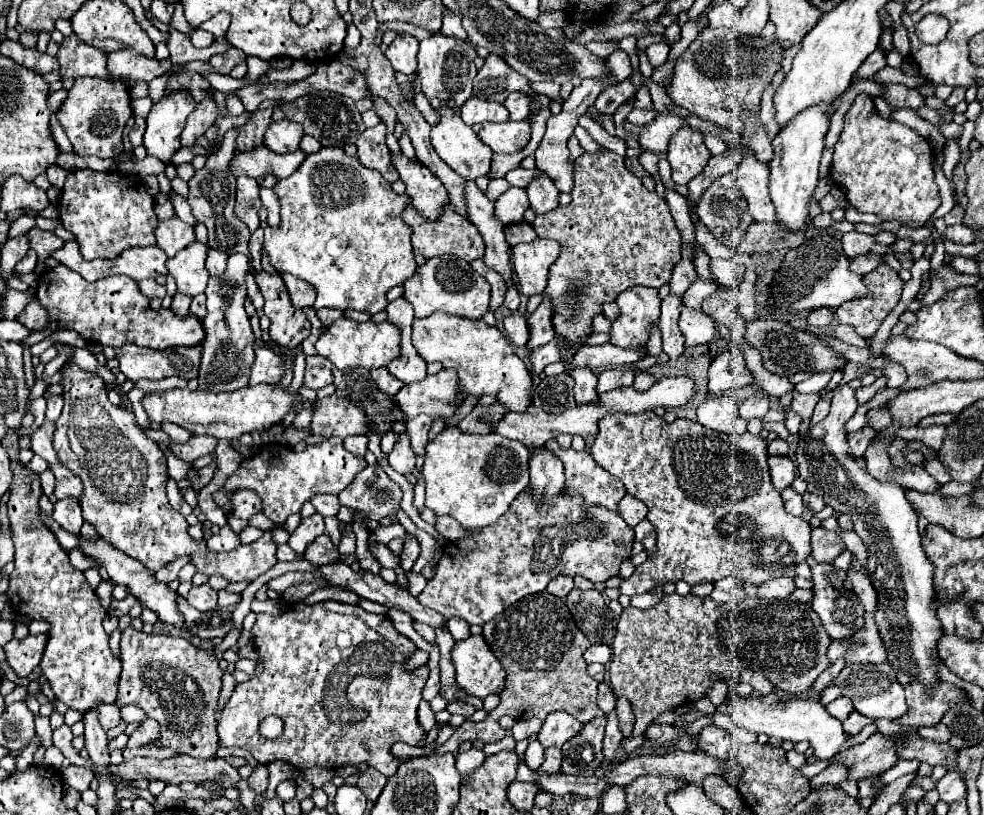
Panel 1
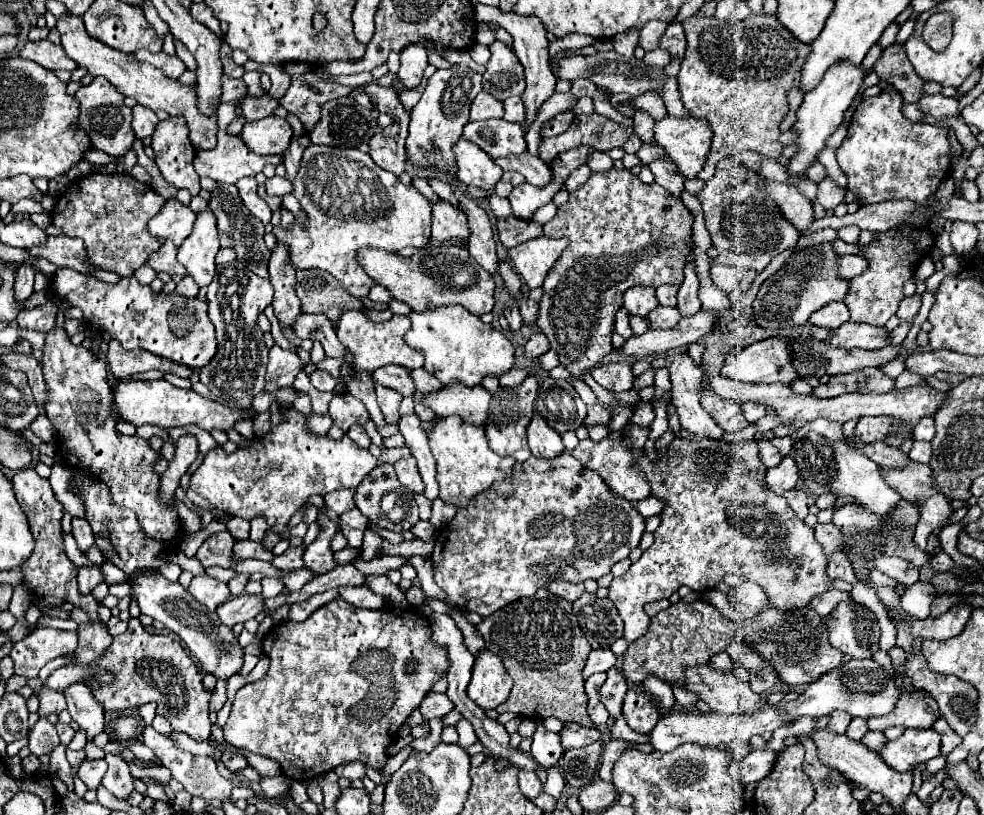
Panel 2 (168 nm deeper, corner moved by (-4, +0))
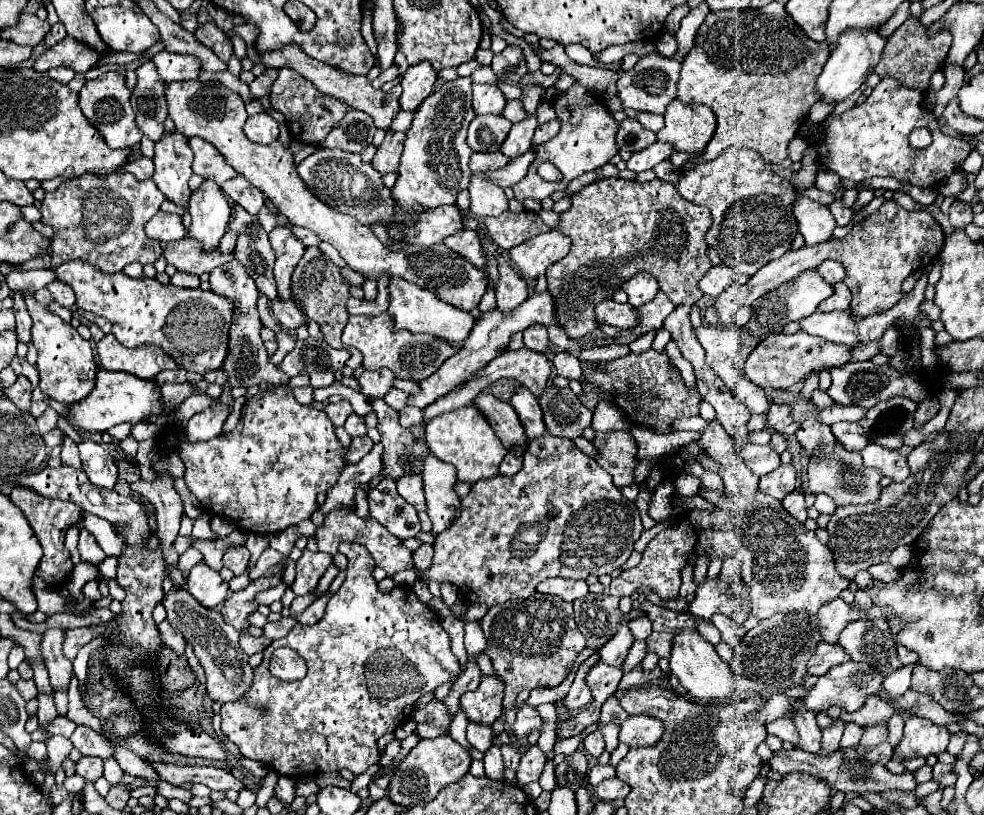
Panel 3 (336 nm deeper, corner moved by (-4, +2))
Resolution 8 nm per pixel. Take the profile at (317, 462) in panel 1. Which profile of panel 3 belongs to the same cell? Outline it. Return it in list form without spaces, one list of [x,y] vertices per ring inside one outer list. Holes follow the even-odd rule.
[[[275,388],[273,392],[259,392],[249,404],[243,406],[243,416],[237,428],[229,434],[221,434],[207,442],[187,444],[183,432],[175,428],[165,428],[159,442],[165,446],[165,436],[169,444],[181,448],[181,460],[185,462],[185,482],[189,490],[199,498],[205,510],[231,518],[239,528],[257,534],[277,534],[289,526],[297,526],[301,520],[309,518],[317,508],[317,494],[327,492],[347,466],[347,452],[339,438],[335,436],[335,426],[325,412],[311,406],[297,404],[291,388]]]

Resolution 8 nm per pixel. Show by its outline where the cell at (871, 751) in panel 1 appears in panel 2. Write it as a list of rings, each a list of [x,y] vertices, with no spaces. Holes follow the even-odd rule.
[[[907,728],[901,738],[887,742],[879,750],[879,754],[893,770],[907,772],[913,768],[913,764],[921,764],[939,756],[939,748],[941,736],[933,728],[923,730]]]

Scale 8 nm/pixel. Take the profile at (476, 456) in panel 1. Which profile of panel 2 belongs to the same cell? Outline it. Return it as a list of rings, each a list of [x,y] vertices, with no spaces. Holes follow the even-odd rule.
[[[459,416],[441,418],[429,432],[429,446],[437,460],[437,482],[441,492],[439,498],[457,508],[465,506],[477,492],[487,490],[495,480],[505,478],[515,464],[513,458],[499,456],[489,448],[483,426],[467,424]]]

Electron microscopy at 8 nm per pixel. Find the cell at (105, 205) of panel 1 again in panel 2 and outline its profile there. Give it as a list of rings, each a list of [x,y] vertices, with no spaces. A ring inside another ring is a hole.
[[[93,172],[73,184],[59,196],[51,210],[51,224],[59,226],[63,234],[81,238],[85,242],[87,258],[93,266],[115,272],[119,276],[133,276],[133,272],[147,264],[147,258],[161,248],[159,240],[147,230],[147,222],[163,208],[163,198],[137,182],[129,174],[99,174]]]

